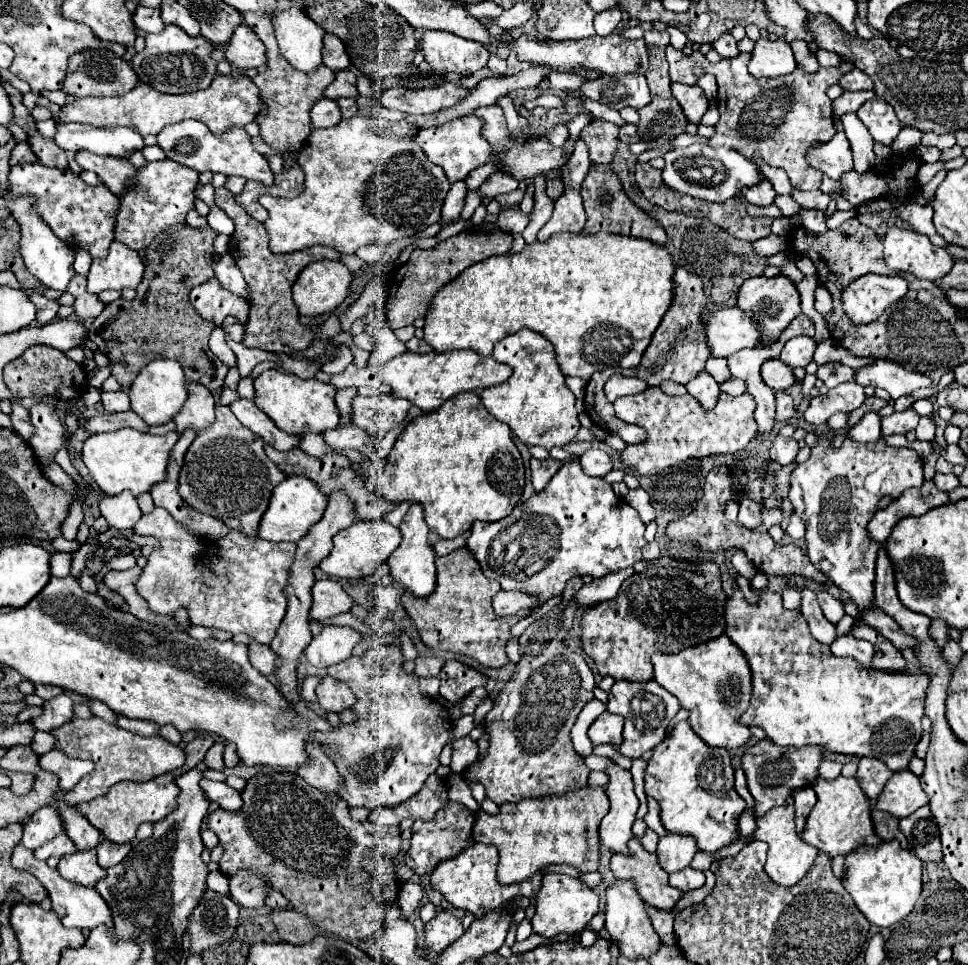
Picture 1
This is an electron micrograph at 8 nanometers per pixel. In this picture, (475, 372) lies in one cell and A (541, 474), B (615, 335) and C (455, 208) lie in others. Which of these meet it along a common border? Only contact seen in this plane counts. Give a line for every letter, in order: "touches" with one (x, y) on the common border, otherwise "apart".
A: apart
B: touches (463, 348)
C: apart

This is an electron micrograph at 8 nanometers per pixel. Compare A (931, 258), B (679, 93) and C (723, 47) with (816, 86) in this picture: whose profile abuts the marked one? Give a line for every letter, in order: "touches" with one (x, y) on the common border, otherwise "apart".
A: apart
B: touches (679, 82)
C: touches (731, 57)

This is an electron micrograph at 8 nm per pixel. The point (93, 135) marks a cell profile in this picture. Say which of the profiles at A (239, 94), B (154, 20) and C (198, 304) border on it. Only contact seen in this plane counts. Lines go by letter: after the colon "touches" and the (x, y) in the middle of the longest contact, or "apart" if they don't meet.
A: touches (98, 127)
B: apart
C: apart

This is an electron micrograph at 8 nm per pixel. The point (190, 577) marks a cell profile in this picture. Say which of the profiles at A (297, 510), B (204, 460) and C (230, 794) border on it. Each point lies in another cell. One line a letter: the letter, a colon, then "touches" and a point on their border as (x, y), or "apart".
A: touches (275, 541)
B: touches (244, 534)
C: apart

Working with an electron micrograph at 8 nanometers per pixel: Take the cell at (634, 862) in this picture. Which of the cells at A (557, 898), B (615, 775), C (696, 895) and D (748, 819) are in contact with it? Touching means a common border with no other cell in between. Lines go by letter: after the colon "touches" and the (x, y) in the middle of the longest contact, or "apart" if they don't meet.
A: apart
B: touches (627, 849)
C: touches (677, 901)
D: apart

